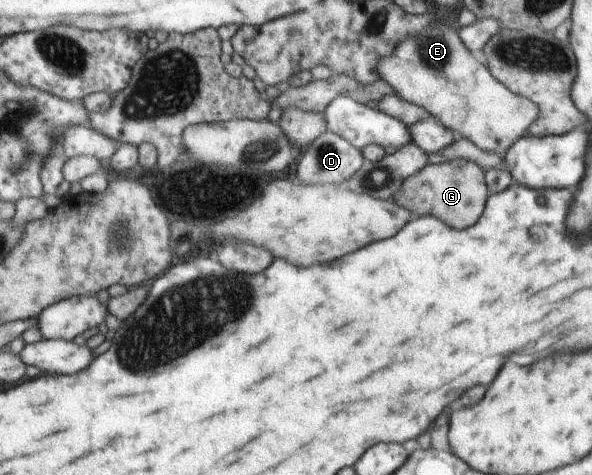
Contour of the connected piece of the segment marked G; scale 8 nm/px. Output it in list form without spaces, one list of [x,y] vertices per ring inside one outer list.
[[[452,159],[438,164],[425,164],[413,175],[403,178],[390,199],[410,213],[412,217],[431,216],[443,219],[443,223],[465,229],[473,225],[485,211],[487,187],[483,183],[483,171],[468,159]]]

